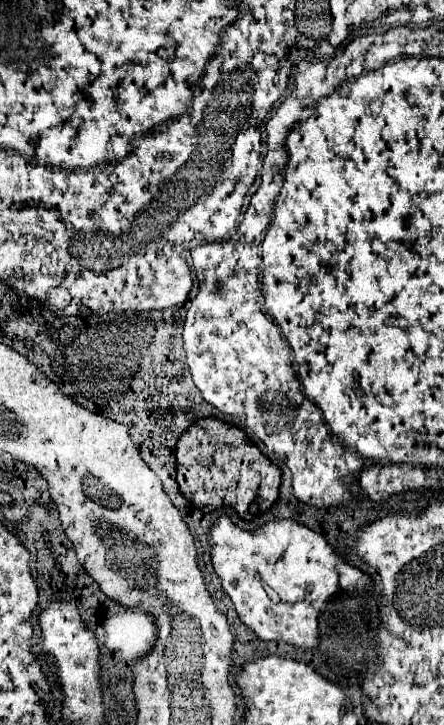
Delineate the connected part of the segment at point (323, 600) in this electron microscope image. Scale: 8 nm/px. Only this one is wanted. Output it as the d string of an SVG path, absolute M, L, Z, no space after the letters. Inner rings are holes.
M227 514L219 516L209 530L211 542L211 564L221 580L223 590L235 604L241 622L251 628L261 640L287 642L299 648L315 648L319 642L319 614L327 606L329 598L339 590L369 590L373 582L369 576L349 566L335 550L325 542L325 538L303 524L293 520L271 520L265 526L249 532L231 522Z

